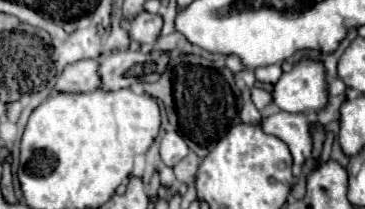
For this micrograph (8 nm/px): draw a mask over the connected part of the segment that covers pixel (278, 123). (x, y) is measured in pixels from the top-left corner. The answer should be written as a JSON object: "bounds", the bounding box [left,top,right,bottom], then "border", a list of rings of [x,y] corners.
{"bounds":[261,111,313,165],"border":[[[279,111],[279,113],[263,119],[261,127],[267,133],[279,137],[281,141],[285,141],[289,145],[289,151],[297,165],[301,165],[301,157],[305,163],[305,159],[311,155],[311,149],[313,149],[313,139],[311,139],[311,131],[309,131],[311,121],[305,115]]]}

